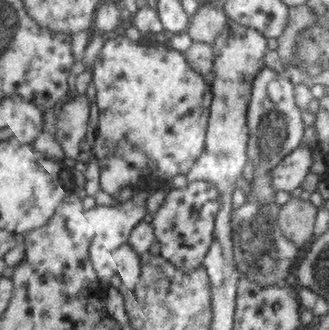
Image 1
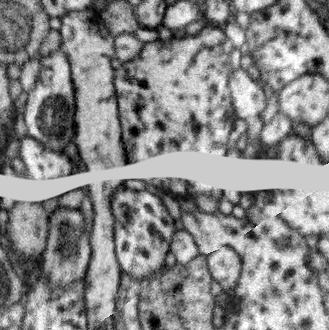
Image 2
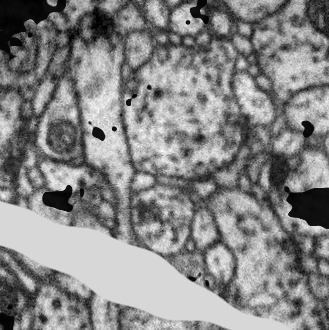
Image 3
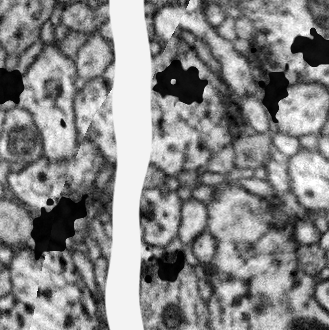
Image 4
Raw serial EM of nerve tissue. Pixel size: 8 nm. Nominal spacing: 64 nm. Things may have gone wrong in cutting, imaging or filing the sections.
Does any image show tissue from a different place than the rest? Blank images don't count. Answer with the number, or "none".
none

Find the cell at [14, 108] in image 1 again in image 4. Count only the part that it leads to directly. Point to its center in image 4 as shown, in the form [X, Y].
[298, 110]

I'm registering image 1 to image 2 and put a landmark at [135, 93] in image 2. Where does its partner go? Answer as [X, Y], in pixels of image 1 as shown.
[190, 110]

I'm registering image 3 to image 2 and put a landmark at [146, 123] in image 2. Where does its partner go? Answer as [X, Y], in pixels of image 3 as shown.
[155, 140]

